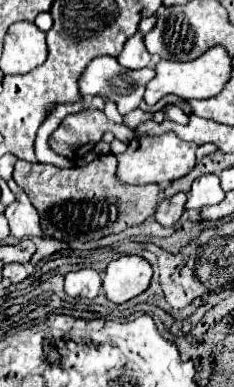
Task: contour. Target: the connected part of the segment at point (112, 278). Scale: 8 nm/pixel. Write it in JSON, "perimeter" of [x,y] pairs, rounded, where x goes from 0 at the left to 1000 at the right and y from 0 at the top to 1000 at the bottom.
{"perimeter":[[[534,659],[474,674],[440,716],[449,762],[483,783],[534,783],[637,742],[645,711],[654,700],[637,674],[594,659]]]}

